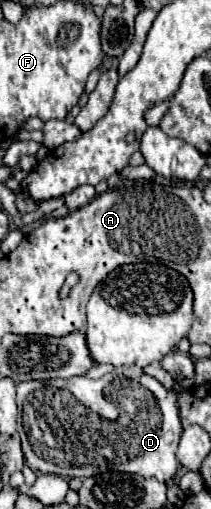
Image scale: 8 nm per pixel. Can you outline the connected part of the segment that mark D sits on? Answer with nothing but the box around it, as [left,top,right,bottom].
[17,374,183,482]

